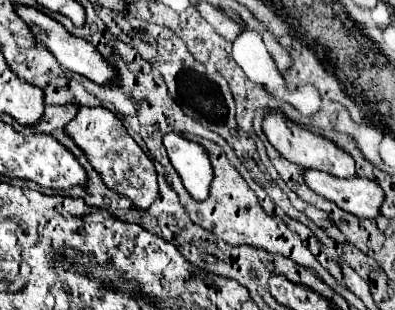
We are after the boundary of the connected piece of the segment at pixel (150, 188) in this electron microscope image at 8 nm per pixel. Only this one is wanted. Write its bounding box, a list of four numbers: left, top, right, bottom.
[65,106,159,210]

